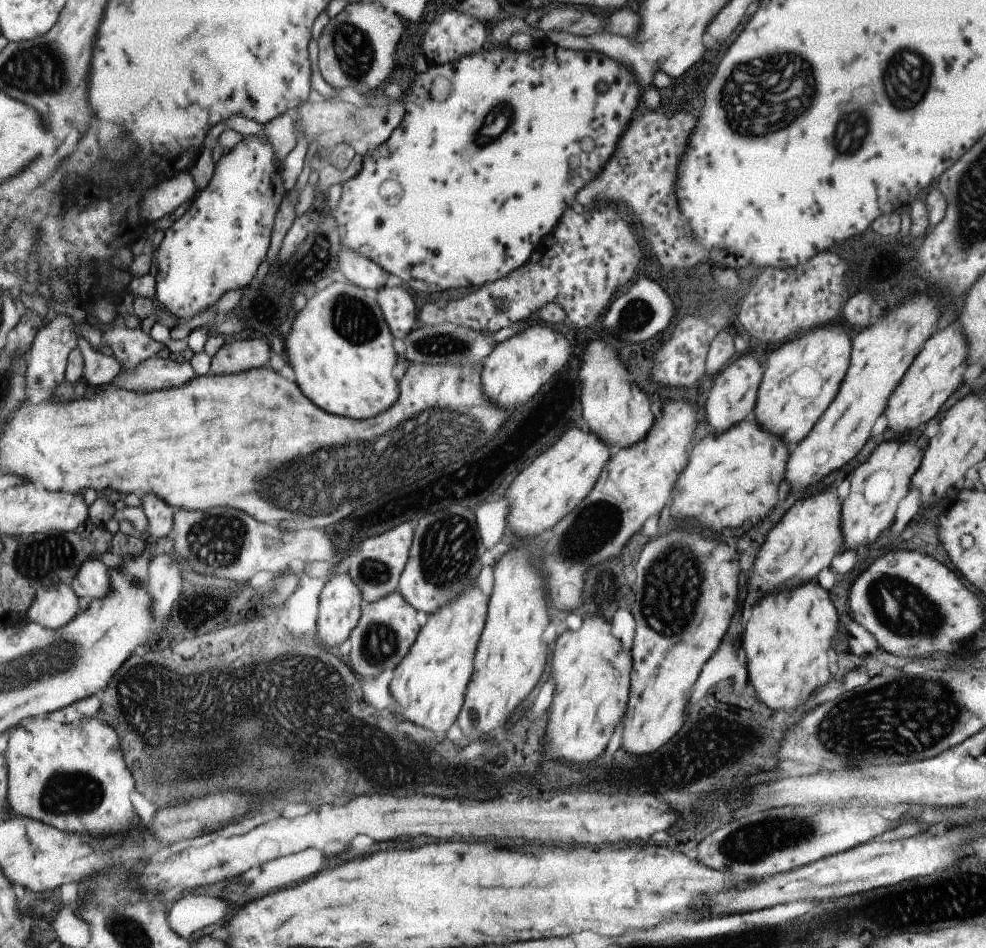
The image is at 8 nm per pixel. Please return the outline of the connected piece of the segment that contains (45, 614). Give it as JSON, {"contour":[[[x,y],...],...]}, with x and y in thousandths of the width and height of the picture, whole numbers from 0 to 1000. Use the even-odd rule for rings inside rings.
{"contour":[[[70,614],[53,619],[42,617],[27,643],[26,654],[53,665],[62,662],[82,643],[78,630]]]}

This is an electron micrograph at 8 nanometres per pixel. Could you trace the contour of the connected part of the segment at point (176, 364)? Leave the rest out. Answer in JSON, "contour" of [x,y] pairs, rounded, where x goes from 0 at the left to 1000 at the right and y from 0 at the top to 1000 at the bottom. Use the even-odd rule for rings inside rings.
{"contour":[[[159,373],[144,383],[141,390],[137,390],[135,395],[121,397],[117,401],[117,405],[123,409],[141,411],[141,414],[159,414],[161,409],[177,411],[182,407],[190,407],[200,398],[194,382],[183,378],[181,381],[176,381],[171,377],[167,378]]]}

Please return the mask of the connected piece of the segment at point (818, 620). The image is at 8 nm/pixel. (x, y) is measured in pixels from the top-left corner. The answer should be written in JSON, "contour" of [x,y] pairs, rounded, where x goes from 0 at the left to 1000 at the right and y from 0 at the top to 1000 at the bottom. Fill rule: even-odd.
{"contour":[[[816,614],[804,622],[780,627],[762,641],[754,667],[754,688],[760,711],[760,722],[768,736],[784,749],[804,749],[825,724],[844,722],[839,703],[839,686],[845,677],[847,643],[839,624]]]}

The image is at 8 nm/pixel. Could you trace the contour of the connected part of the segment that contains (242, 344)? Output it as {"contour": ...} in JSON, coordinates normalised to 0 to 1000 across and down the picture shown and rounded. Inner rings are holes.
{"contour":[[[270,357],[230,358],[214,377],[212,393],[238,396],[271,386],[274,371]]]}

